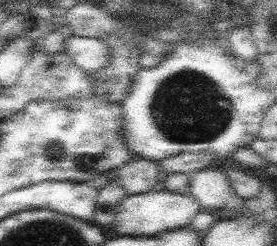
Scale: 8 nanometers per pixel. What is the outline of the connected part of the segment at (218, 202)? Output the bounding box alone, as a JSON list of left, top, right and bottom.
[190,162,250,214]

